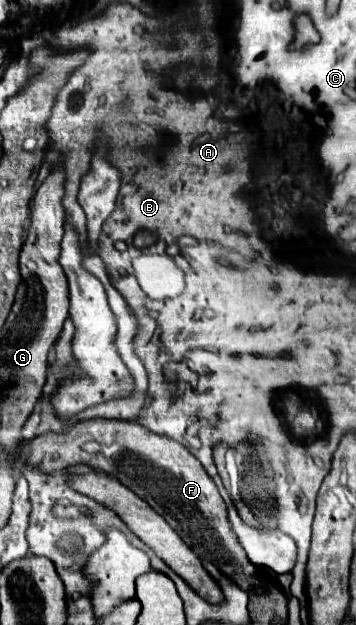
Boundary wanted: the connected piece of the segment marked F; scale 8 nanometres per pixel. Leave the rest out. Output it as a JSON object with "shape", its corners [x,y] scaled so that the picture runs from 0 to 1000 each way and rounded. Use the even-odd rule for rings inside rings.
{"shape":[[[298,669],[230,672],[202,678],[180,694],[129,691],[67,710],[84,717],[73,746],[118,749],[118,755],[185,752],[197,746],[242,742],[264,752],[326,762],[348,778],[382,787],[449,826],[466,829],[489,851],[534,874],[534,880],[567,896],[579,912],[607,928],[635,925],[697,950],[736,950],[753,941],[753,925],[742,922],[736,909],[708,902],[674,874],[669,858],[640,835],[635,803],[624,800],[607,774],[522,714],[478,704],[472,698],[433,694],[382,675]],[[253,707],[270,707],[281,720],[247,723],[242,710]]]}

